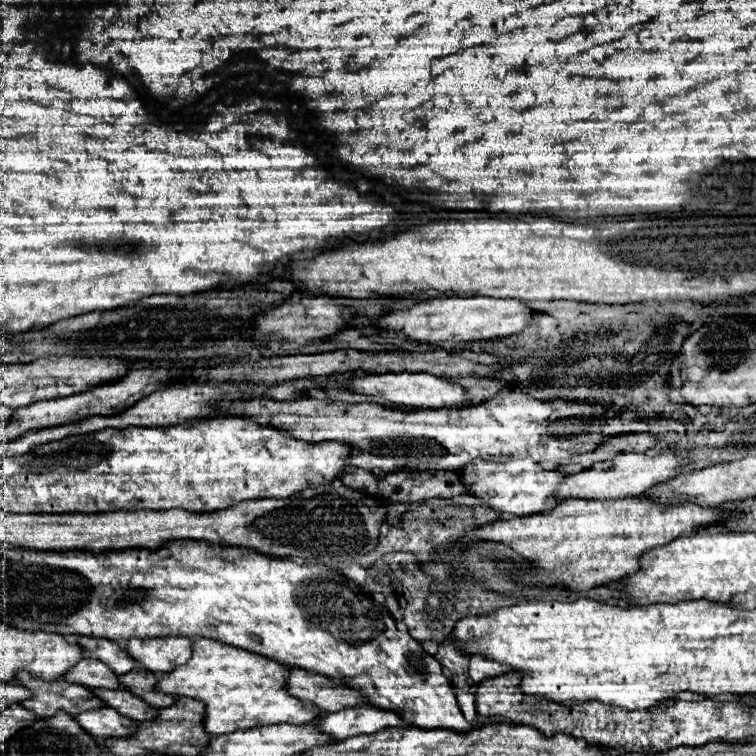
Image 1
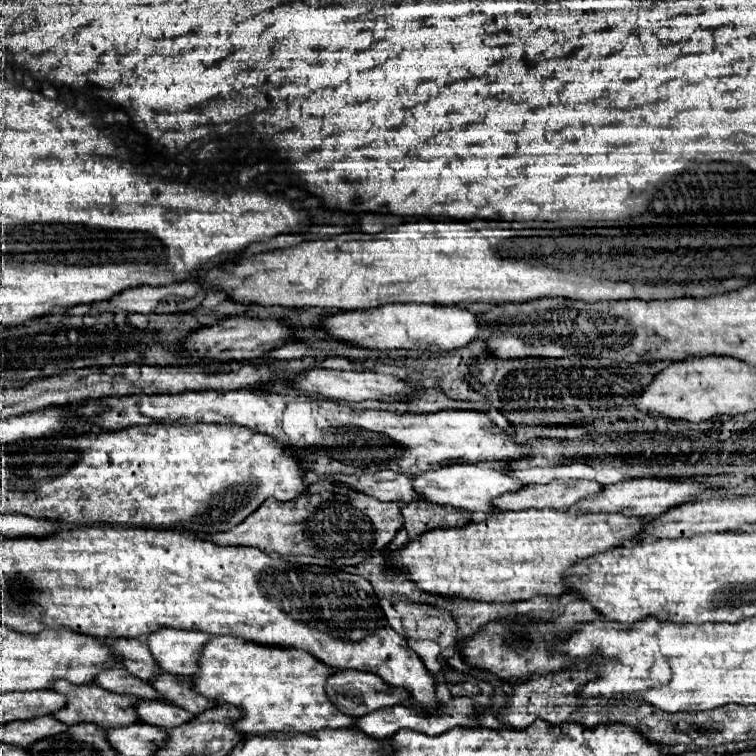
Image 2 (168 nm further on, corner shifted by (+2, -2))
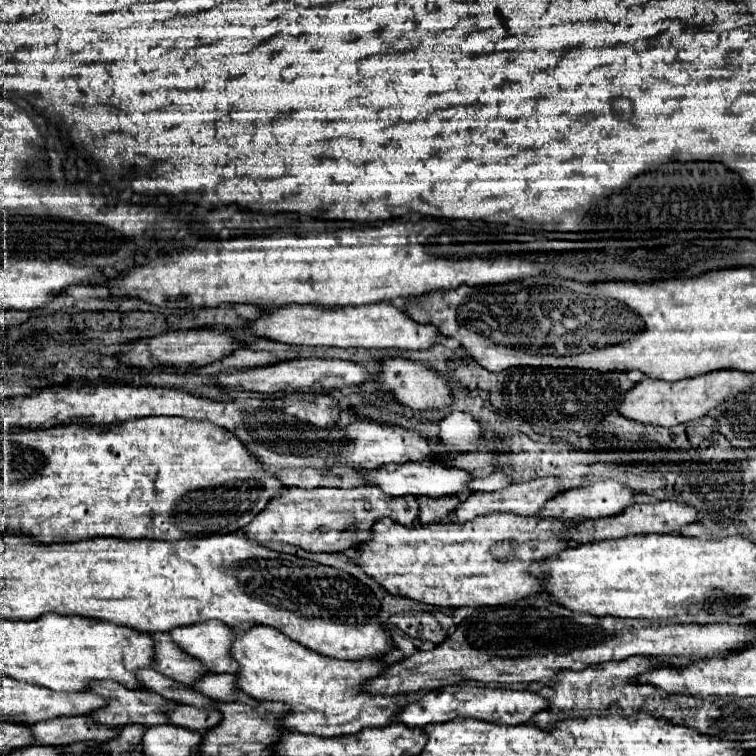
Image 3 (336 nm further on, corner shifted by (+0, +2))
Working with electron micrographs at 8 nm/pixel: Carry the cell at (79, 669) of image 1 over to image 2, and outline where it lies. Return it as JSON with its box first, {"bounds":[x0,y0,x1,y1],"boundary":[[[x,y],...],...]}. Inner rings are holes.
{"bounds":[95,665,163,701],"boundary":[[[117,665],[113,669],[107,669],[101,675],[97,675],[95,683],[99,687],[105,687],[105,689],[113,691],[113,693],[133,693],[139,699],[151,699],[151,701],[153,699],[163,699],[151,683],[137,679],[135,675],[129,675],[121,665]]]}

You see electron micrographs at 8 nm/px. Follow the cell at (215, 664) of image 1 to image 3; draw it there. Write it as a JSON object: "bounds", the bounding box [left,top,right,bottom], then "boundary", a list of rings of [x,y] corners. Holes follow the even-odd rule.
{"bounds":[231,627,407,735],"boundary":[[[251,627],[239,637],[233,639],[231,645],[231,657],[237,661],[239,671],[235,673],[237,687],[247,693],[249,697],[257,701],[279,701],[289,707],[289,711],[281,717],[281,727],[287,731],[297,733],[311,733],[311,735],[353,735],[359,733],[363,727],[385,727],[393,721],[393,715],[407,703],[405,695],[395,697],[371,697],[367,693],[361,693],[361,685],[371,679],[373,675],[379,675],[385,667],[381,659],[363,659],[363,661],[339,661],[331,657],[323,657],[321,653],[315,653],[311,649],[301,647],[281,631],[273,627]]]}

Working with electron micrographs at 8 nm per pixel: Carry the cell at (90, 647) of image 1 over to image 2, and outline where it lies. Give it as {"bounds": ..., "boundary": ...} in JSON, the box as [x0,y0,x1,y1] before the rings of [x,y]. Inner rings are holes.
{"bounds":[111,639,161,681],"boundary":[[[117,639],[111,643],[111,647],[121,653],[123,657],[123,667],[137,675],[143,681],[153,681],[161,669],[157,667],[157,661],[153,659],[149,647],[141,639]]]}

